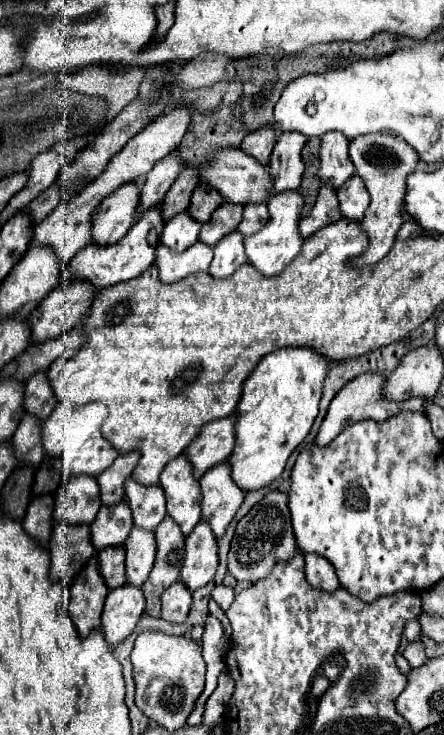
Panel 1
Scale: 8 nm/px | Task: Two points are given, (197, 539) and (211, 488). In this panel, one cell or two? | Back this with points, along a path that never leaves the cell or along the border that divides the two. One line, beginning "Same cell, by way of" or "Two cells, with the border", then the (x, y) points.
Two cells, with the border (202, 519), (208, 522), (208, 524), (210, 524), (212, 530), (214, 531), (214, 534), (216, 535), (216, 538), (218, 539)

